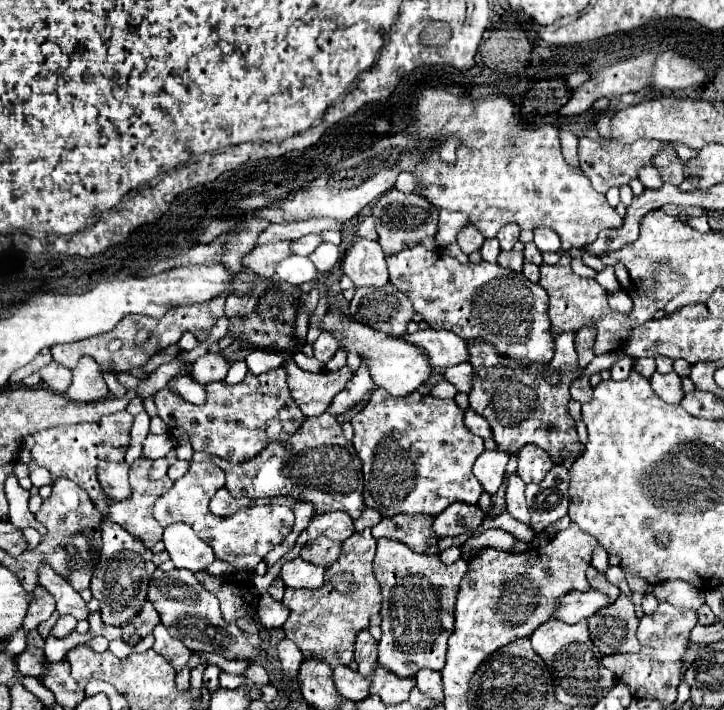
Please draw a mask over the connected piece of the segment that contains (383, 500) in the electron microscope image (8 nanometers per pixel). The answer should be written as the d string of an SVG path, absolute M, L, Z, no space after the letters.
M377 388L371 392L369 402L351 420L355 438L353 446L363 462L365 478L365 504L389 518L395 514L429 514L437 516L453 502L477 504L483 486L473 476L473 462L483 452L483 438L469 432L463 422L465 412L455 404L455 400L441 400L433 396L423 396L417 390L395 398L387 390Z

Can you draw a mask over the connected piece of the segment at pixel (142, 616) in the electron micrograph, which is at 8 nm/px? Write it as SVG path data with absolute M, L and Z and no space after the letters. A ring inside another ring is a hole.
M145 602L143 608L141 608L141 612L133 618L133 622L121 628L121 630L123 630L123 640L129 642L129 638L131 638L133 634L139 636L139 638L145 638L145 636L149 636L149 634L153 632L153 628L155 628L157 624L159 624L159 614L157 614L157 610L151 606L151 602Z

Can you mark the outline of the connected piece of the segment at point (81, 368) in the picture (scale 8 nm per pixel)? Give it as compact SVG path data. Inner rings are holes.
M83 356L73 368L73 384L67 390L67 398L75 402L95 402L107 396L107 384L101 380L99 366L91 356Z

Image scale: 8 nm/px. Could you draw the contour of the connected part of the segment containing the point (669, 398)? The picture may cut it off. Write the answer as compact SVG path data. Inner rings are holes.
M655 372L651 376L651 386L657 392L657 396L661 396L661 400L665 400L669 404L679 404L685 396L685 392L681 388L681 378L675 372L669 372L669 374Z

